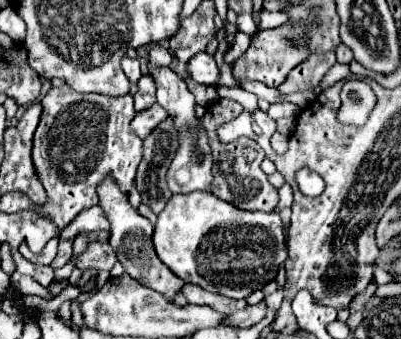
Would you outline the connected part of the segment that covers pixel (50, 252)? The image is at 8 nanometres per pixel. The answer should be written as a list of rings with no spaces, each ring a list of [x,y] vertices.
[[[59,235],[52,238],[38,254],[33,254],[26,243],[22,243],[19,252],[33,263],[50,265],[57,255]]]

